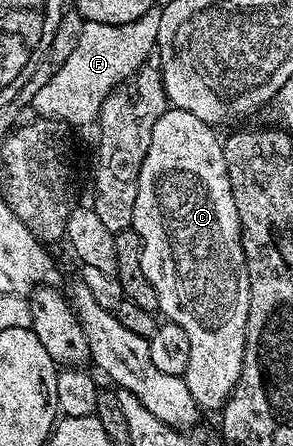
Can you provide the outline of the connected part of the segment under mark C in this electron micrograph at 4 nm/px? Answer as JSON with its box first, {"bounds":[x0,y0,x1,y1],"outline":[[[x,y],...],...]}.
{"bounds":[132,107,249,412],"outline":[[[169,107],[155,121],[155,129],[151,129],[151,145],[147,149],[147,157],[143,157],[143,165],[139,169],[139,181],[135,193],[135,213],[133,214],[132,230],[139,233],[141,238],[141,264],[143,273],[147,273],[147,281],[157,294],[157,305],[160,314],[165,314],[166,320],[177,323],[187,333],[187,341],[191,345],[191,357],[187,361],[187,369],[184,373],[187,389],[191,389],[191,397],[195,397],[198,408],[216,412],[225,406],[229,400],[229,394],[237,388],[237,381],[241,376],[243,361],[245,360],[245,326],[247,325],[247,313],[249,312],[249,272],[247,260],[241,244],[241,222],[239,221],[239,209],[235,209],[235,197],[231,193],[231,181],[225,164],[225,149],[222,140],[210,124],[199,121],[192,113],[187,113],[178,107]]]}

